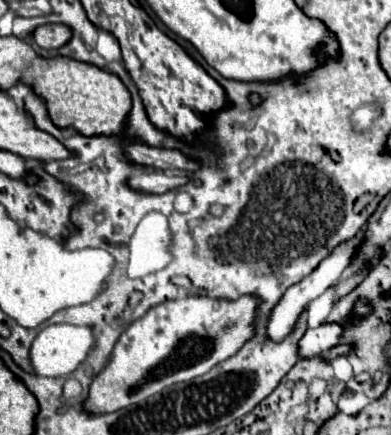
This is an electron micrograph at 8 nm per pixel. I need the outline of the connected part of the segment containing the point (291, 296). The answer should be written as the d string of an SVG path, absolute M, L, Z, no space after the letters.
M348 240L346 244L338 244L338 248L334 248L334 252L330 252L330 256L326 256L326 260L322 260L322 264L318 264L318 268L314 268L314 272L310 276L306 276L304 280L300 280L298 284L290 286L284 292L284 296L278 302L278 306L274 308L270 324L268 324L268 336L272 340L276 340L276 342L284 340L290 334L290 330L294 328L294 324L298 320L298 314L308 306L308 302L314 300L314 298L318 298L320 294L324 294L330 286L334 286L338 282L342 270L354 260L354 252L358 252L358 244L362 244L362 240Z

